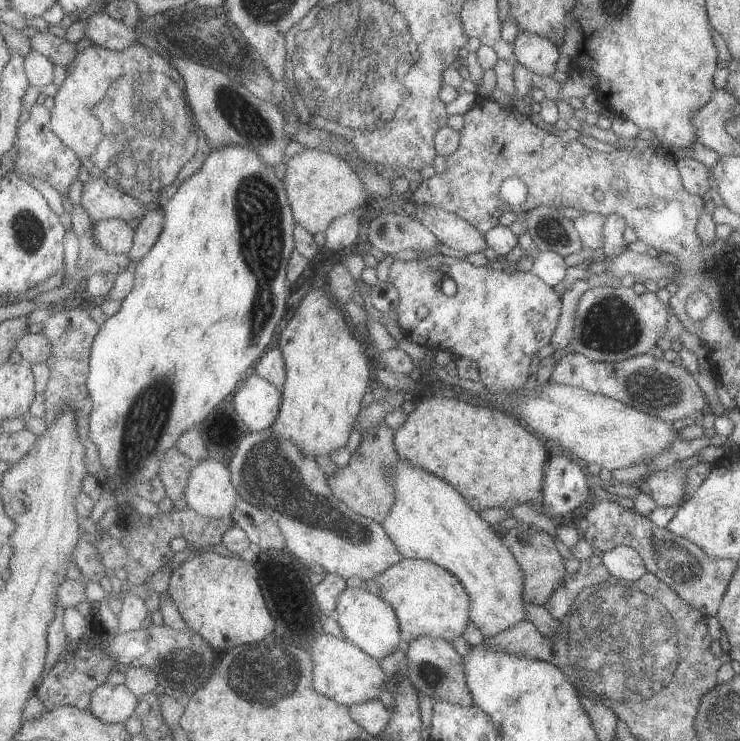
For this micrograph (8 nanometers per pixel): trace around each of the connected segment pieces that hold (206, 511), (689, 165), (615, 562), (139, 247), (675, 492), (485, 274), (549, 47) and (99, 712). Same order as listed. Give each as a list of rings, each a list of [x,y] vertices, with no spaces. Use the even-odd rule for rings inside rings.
[[[206,458],[192,470],[186,501],[191,509],[206,517],[233,516],[241,500],[230,467]]]
[[[692,157],[678,159],[676,166],[678,166],[678,172],[680,172],[685,190],[690,194],[699,196],[700,199],[705,197],[704,194],[709,197],[708,193],[713,188],[713,183],[710,181],[710,169]]]
[[[626,545],[616,546],[602,556],[602,561],[612,577],[637,581],[647,573],[647,568],[636,550]]]
[[[164,202],[160,204],[160,208],[156,212],[149,212],[143,218],[140,227],[136,229],[136,242],[130,258],[134,264],[142,262],[146,259],[150,252],[156,247],[160,236],[163,236],[166,227],[166,210],[164,210]]]
[[[676,462],[665,469],[651,467],[649,473],[637,483],[637,487],[656,502],[657,507],[680,506],[688,496],[688,468]]]
[[[422,254],[414,260],[395,260],[390,267],[389,282],[392,282],[400,293],[400,304],[397,312],[398,321],[403,328],[404,335],[410,337],[416,343],[424,346],[427,349],[433,351],[443,350],[449,351],[452,356],[470,358],[478,369],[480,370],[480,379],[486,385],[486,388],[491,392],[512,392],[512,390],[518,390],[523,388],[526,382],[528,382],[528,376],[531,372],[530,364],[532,359],[537,356],[539,350],[544,346],[551,344],[552,334],[556,330],[556,324],[558,324],[558,318],[562,313],[562,298],[556,294],[556,290],[553,287],[548,286],[546,282],[542,282],[540,278],[536,277],[533,273],[520,272],[513,269],[503,270],[502,267],[487,268],[486,266],[480,266],[476,268],[474,264],[470,264],[466,259],[457,259],[444,256],[444,254],[437,254],[430,258],[423,258]],[[450,277],[456,282],[458,286],[458,292],[454,296],[446,296],[444,290],[442,290],[442,281],[444,278]]]
[[[519,32],[513,46],[519,64],[538,76],[554,76],[560,54],[559,48],[548,38],[540,38],[530,32]]]
[[[106,683],[96,690],[90,710],[106,723],[124,724],[135,717],[138,707],[139,696],[126,683]]]

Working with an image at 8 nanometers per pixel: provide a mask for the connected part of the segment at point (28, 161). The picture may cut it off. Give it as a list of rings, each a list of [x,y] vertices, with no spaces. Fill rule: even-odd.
[[[41,102],[37,103],[30,112],[30,118],[19,128],[19,141],[15,170],[24,172],[24,176],[36,176],[40,180],[51,183],[60,192],[65,193],[74,186],[74,182],[80,181],[82,174],[82,158],[74,148],[68,147],[62,138],[53,129],[53,114],[50,108],[46,108]]]

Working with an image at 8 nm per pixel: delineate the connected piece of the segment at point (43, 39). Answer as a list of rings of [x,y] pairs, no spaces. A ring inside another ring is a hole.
[[[38,32],[32,38],[32,46],[35,51],[42,52],[44,56],[48,56],[56,65],[69,68],[72,62],[80,56],[78,44],[66,40],[65,37],[58,38],[50,32]]]

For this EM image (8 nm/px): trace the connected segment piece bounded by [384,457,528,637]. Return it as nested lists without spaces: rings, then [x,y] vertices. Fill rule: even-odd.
[[[403,457],[394,464],[392,478],[396,486],[396,506],[384,522],[384,528],[387,536],[398,545],[400,553],[405,558],[436,562],[459,577],[472,600],[471,621],[484,637],[499,635],[519,622],[528,621],[523,599],[524,572],[501,536],[471,508],[467,498],[454,485],[444,481],[444,478]]]

